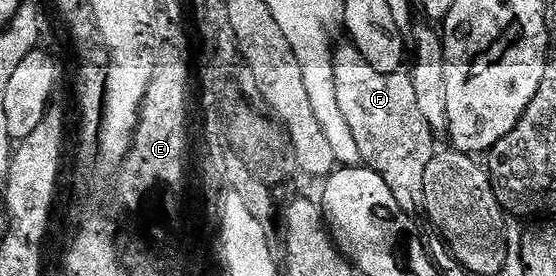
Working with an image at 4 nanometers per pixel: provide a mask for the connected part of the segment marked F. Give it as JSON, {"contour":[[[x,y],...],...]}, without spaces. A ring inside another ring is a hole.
{"contour":[[[352,45],[339,46],[334,53],[334,72],[336,73],[336,97],[340,104],[340,109],[344,113],[344,117],[348,120],[348,125],[352,128],[352,134],[356,140],[356,149],[360,149],[360,157],[365,166],[371,167],[376,173],[380,173],[380,177],[384,177],[384,185],[388,185],[388,189],[392,189],[392,197],[398,199],[398,204],[407,209],[414,209],[419,206],[422,190],[424,189],[424,169],[428,169],[428,161],[432,161],[436,150],[436,132],[430,128],[428,121],[424,121],[424,117],[420,113],[420,104],[416,102],[416,92],[412,86],[409,74],[405,70],[393,71],[390,75],[380,73],[380,69],[372,69],[372,65],[368,65],[368,61],[362,56]]]}

